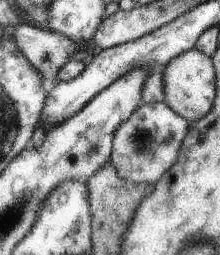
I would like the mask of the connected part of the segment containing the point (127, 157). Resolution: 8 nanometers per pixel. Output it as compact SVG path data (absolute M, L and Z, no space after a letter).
M165 101L155 103L142 103L132 116L115 132L113 141L113 152L110 156L110 164L118 170L119 177L135 183L153 183L162 179L181 155L182 145L190 133L191 122L181 117L174 109L171 109Z

